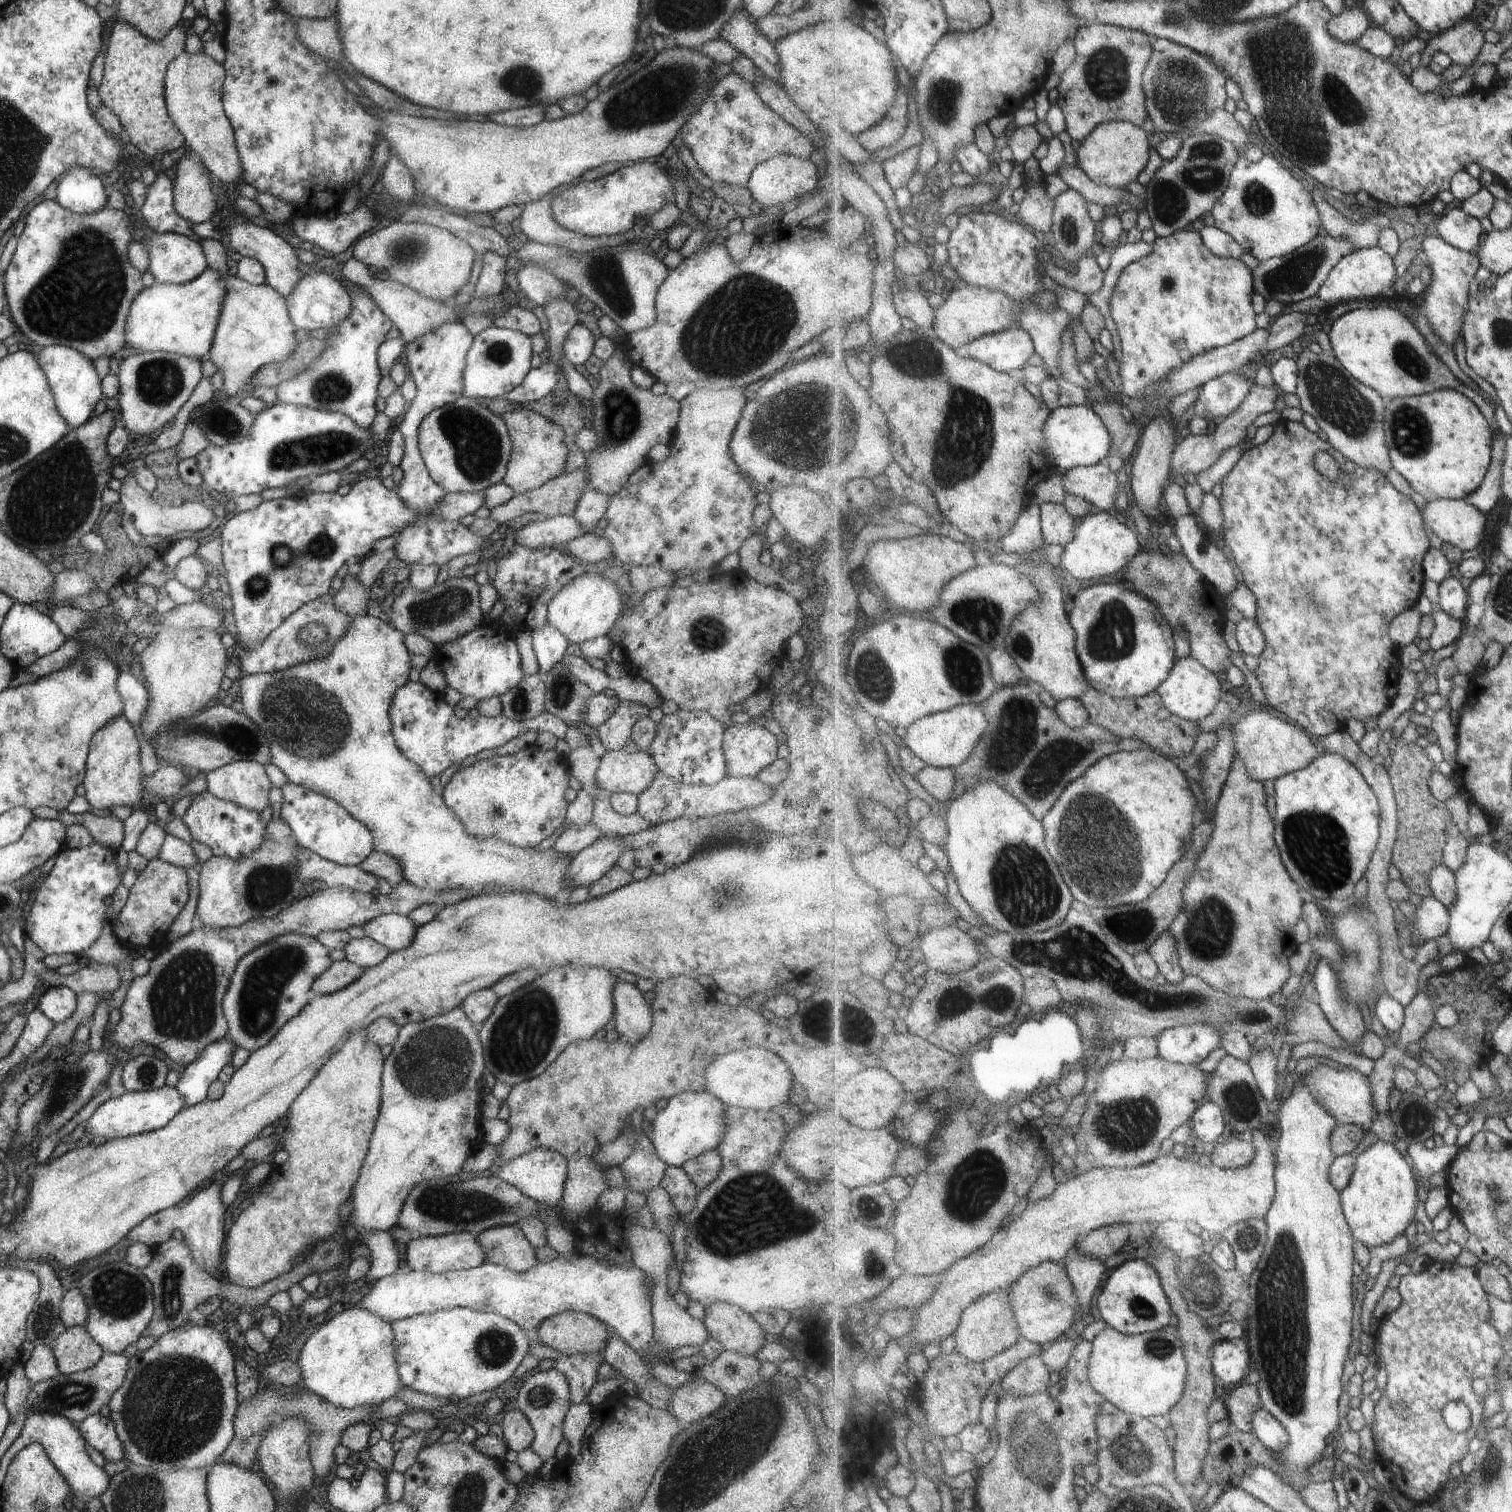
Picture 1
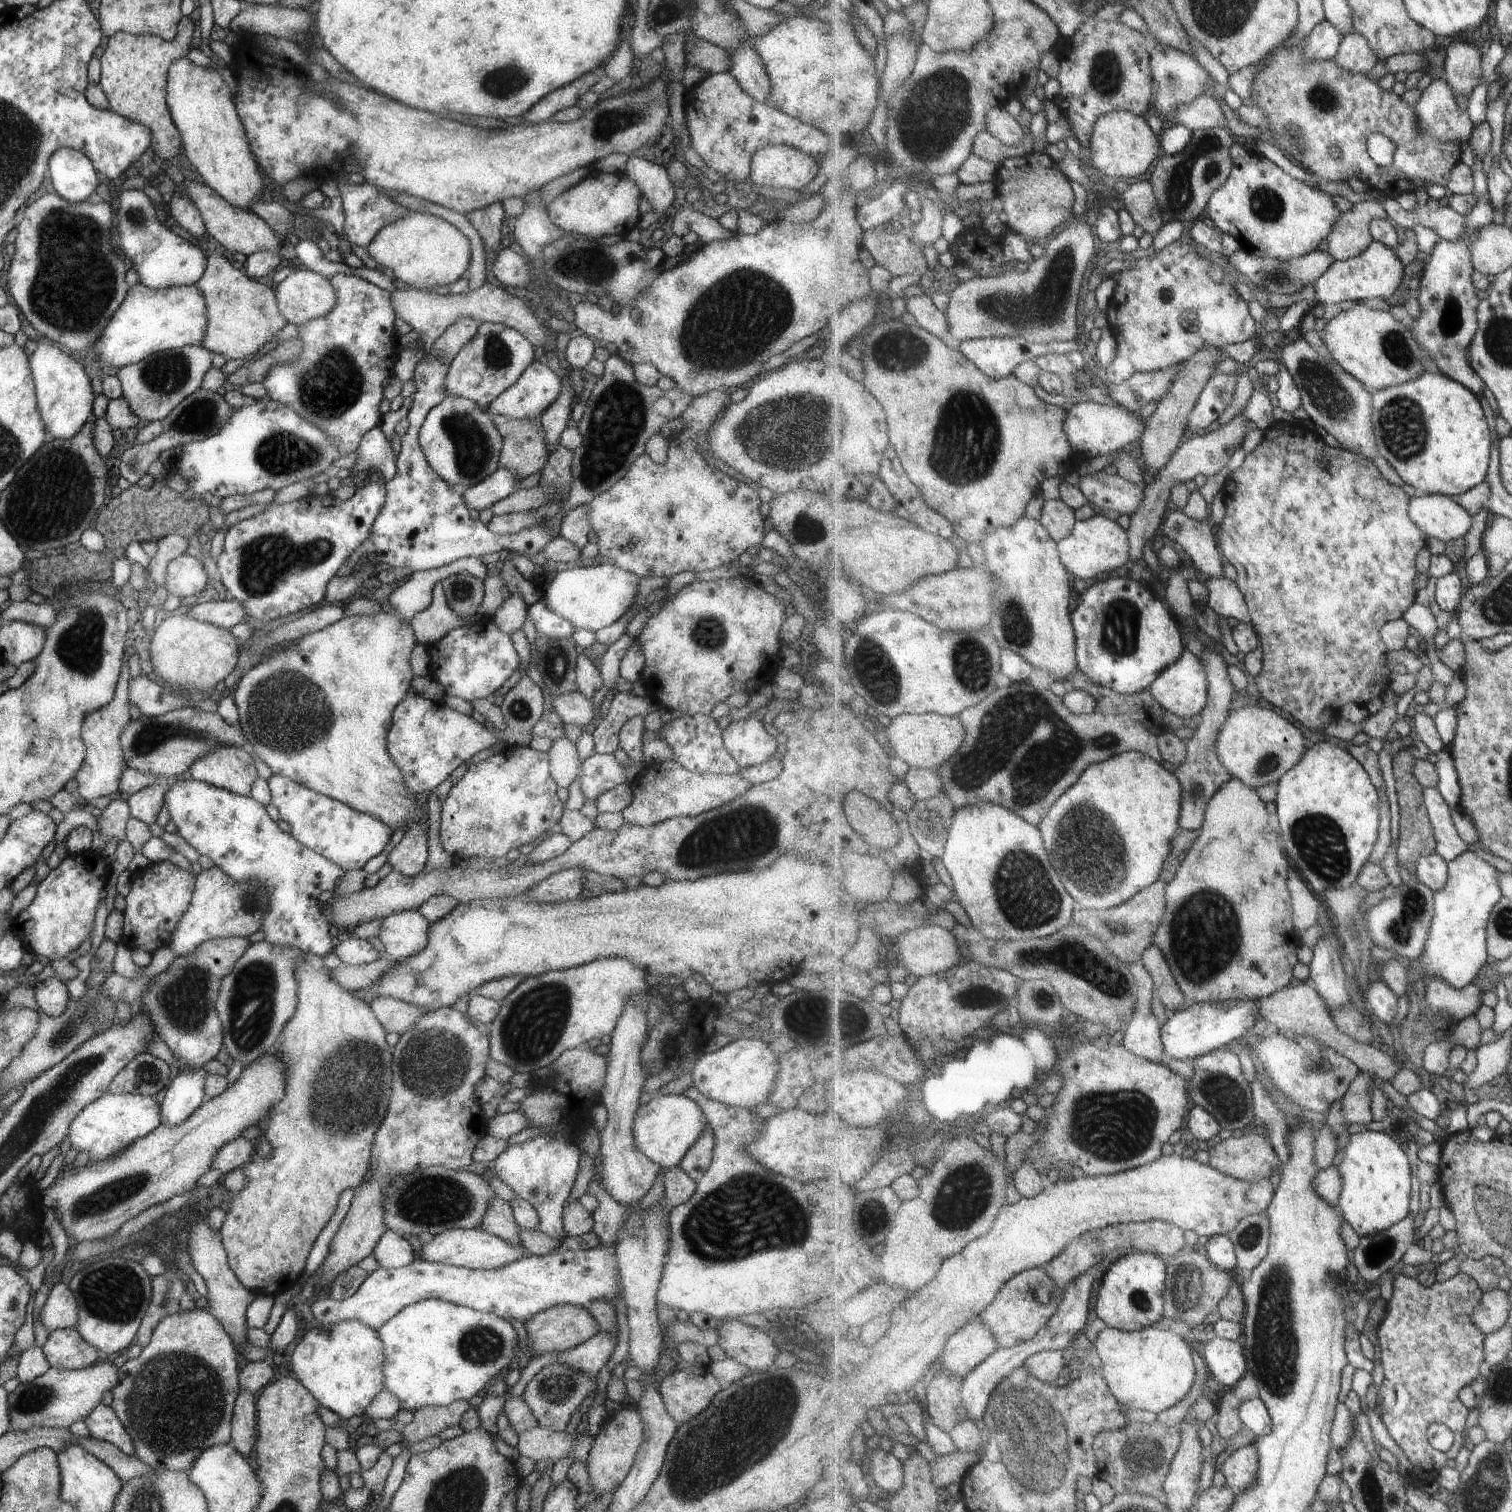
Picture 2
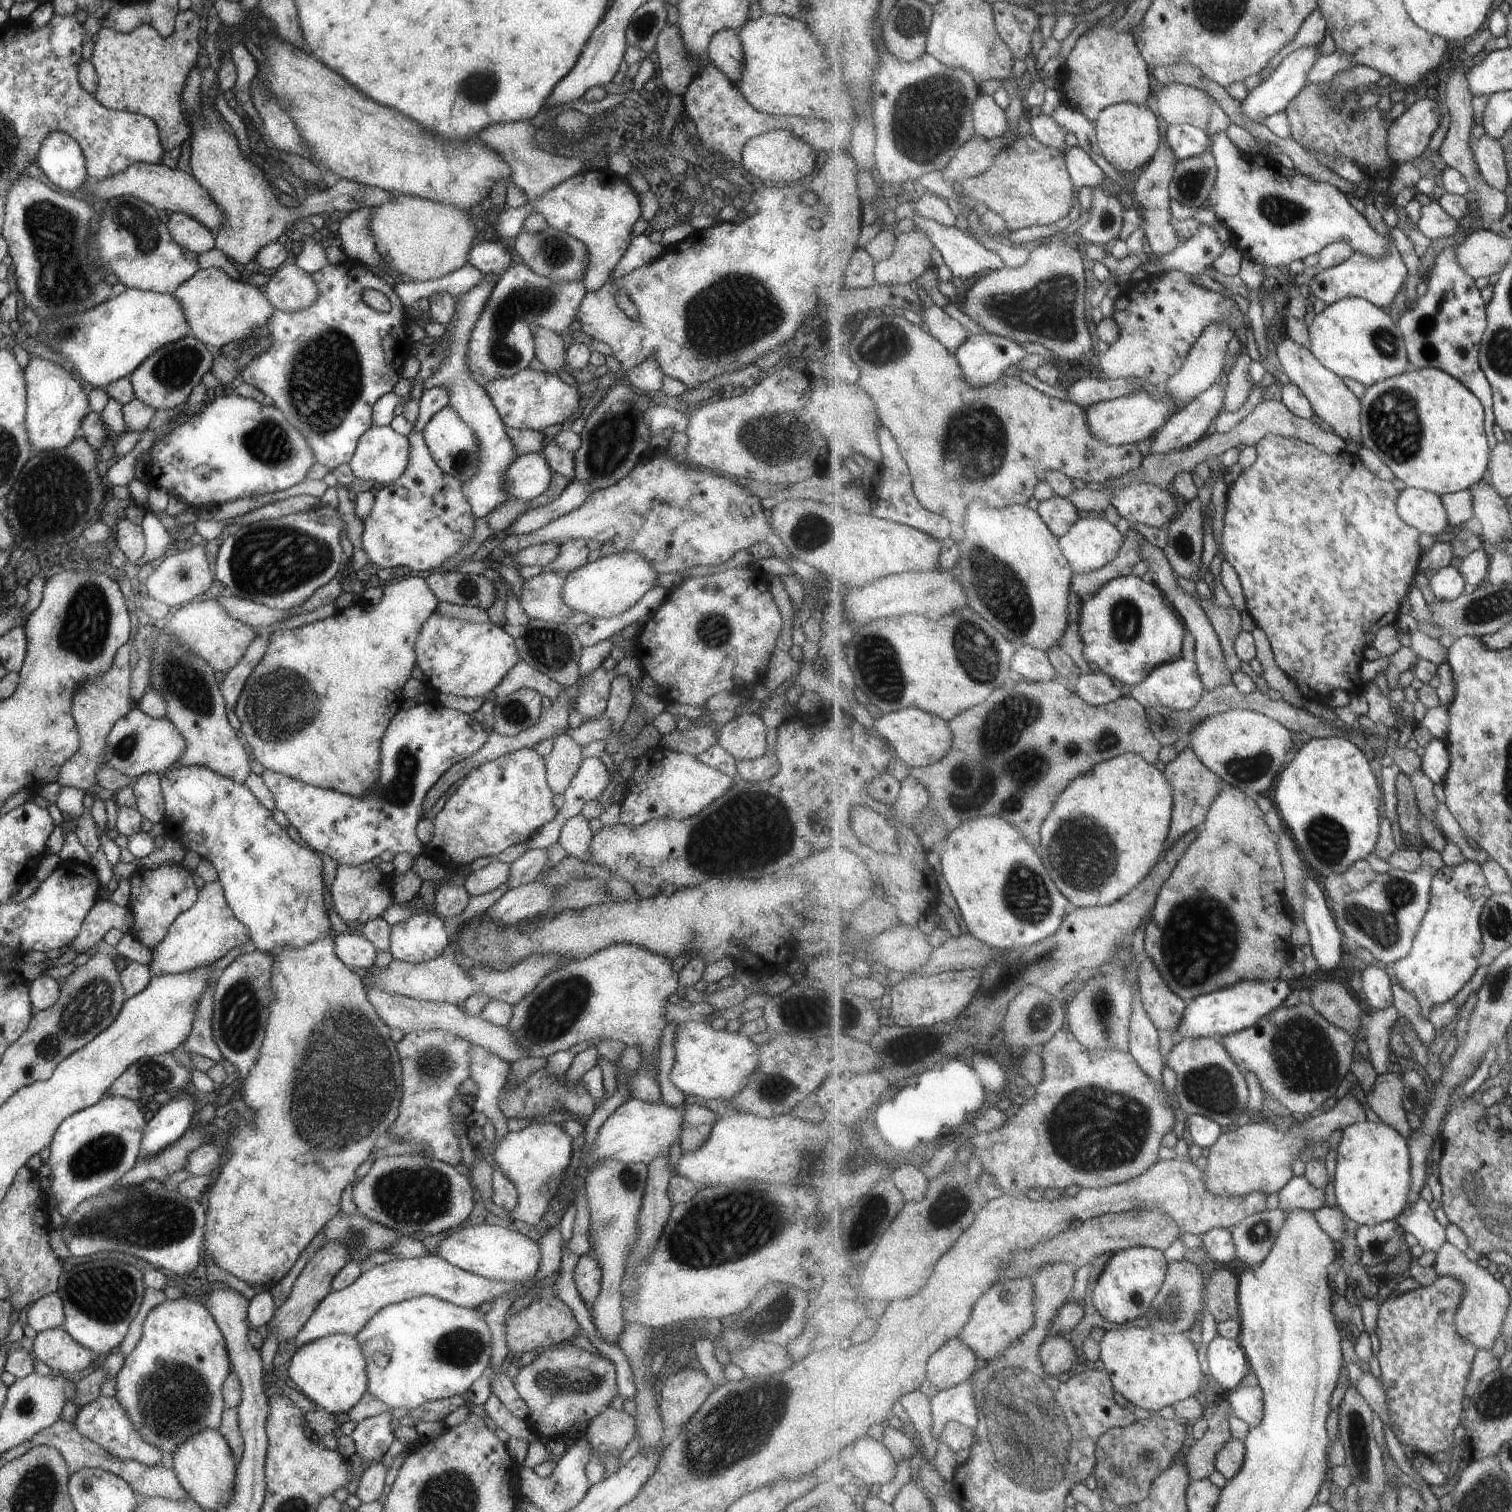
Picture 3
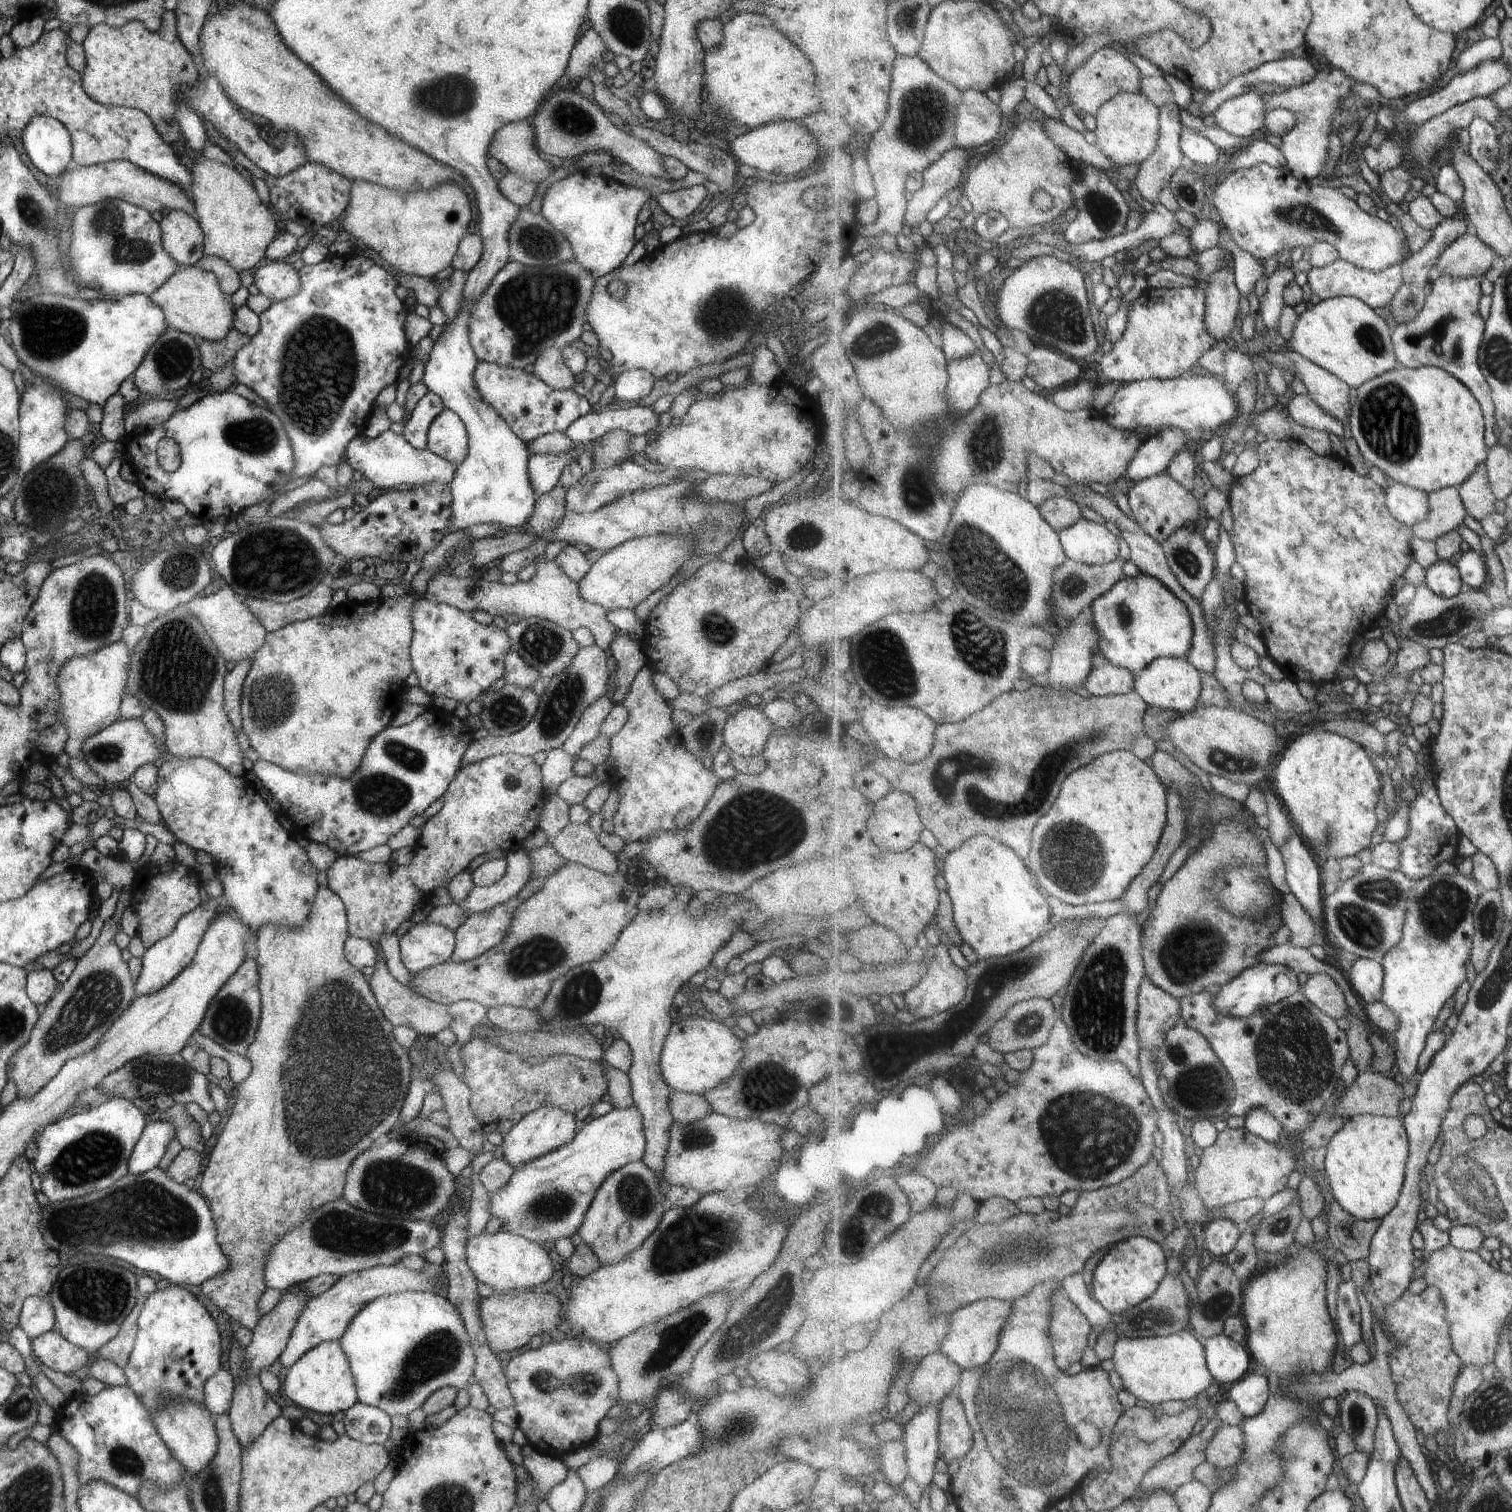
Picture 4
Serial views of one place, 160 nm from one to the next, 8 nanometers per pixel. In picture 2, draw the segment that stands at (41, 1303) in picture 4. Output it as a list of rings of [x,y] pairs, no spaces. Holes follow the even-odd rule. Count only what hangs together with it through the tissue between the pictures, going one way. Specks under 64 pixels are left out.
[[[56,1282],[40,1309],[39,1318],[42,1325],[49,1329],[62,1329],[74,1327],[77,1322],[76,1298],[69,1290],[67,1284]]]

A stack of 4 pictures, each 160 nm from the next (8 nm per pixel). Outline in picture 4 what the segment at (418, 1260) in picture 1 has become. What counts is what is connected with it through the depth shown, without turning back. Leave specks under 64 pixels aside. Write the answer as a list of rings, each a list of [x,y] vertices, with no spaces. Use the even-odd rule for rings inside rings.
[[[499,1230],[494,1234],[483,1231],[467,1238],[465,1248],[467,1266],[476,1280],[494,1290],[528,1290],[531,1286],[545,1283],[553,1272],[548,1250],[543,1250],[536,1242],[507,1231]]]

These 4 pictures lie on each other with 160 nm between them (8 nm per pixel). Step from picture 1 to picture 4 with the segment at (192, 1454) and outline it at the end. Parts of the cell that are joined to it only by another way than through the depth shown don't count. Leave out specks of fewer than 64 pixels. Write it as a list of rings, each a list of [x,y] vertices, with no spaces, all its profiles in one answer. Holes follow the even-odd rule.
[[[170,1284],[163,1290],[147,1295],[136,1318],[136,1325],[136,1337],[127,1364],[122,1368],[126,1378],[124,1385],[138,1396],[148,1414],[153,1413],[166,1399],[186,1399],[203,1404],[203,1383],[221,1366],[219,1330],[203,1305],[183,1286]]]

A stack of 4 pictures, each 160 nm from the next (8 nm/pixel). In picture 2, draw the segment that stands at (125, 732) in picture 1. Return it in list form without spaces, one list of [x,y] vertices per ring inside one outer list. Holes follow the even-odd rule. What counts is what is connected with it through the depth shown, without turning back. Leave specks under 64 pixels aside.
[[[125,649],[122,656],[121,670],[110,701],[97,710],[88,712],[80,726],[80,737],[85,747],[85,756],[79,770],[75,773],[74,779],[77,781],[77,794],[87,802],[93,801],[94,798],[99,796],[107,796],[115,791],[119,792],[118,780],[123,769],[127,768],[119,738],[122,729],[131,720],[129,718],[129,704],[127,703],[127,689],[130,678],[127,673],[126,654]]]

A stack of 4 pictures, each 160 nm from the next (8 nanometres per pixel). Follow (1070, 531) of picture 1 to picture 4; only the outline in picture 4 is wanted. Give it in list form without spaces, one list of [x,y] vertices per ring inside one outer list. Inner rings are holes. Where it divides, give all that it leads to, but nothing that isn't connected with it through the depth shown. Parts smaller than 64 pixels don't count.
[[[1053,497],[1039,507],[1044,519],[1056,530],[1062,531],[1077,524],[1083,516],[1081,508],[1065,497]]]

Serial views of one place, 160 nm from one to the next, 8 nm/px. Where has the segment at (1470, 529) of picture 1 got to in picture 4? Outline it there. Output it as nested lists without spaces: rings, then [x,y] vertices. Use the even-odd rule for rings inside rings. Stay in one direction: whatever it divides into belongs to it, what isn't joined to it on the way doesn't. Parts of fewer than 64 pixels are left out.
[[[1395,482],[1387,488],[1385,498],[1392,515],[1411,528],[1429,518],[1430,498],[1425,491]]]

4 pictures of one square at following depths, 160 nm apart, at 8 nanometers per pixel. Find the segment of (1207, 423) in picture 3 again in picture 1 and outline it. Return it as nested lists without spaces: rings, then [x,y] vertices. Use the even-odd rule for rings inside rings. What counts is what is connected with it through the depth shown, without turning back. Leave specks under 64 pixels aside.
[[[1225,373],[1210,380],[1201,387],[1193,404],[1195,414],[1210,422],[1217,417],[1228,417],[1242,405],[1253,384],[1247,376],[1237,373]]]

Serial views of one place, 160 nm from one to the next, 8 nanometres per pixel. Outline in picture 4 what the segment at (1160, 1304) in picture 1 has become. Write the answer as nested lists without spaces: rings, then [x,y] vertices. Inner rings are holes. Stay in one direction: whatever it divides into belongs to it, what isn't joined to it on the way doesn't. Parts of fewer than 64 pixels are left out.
[[[1131,1237],[1109,1248],[1094,1270],[1094,1297],[1114,1316],[1139,1306],[1151,1298],[1168,1275],[1168,1254],[1158,1242],[1147,1237]]]

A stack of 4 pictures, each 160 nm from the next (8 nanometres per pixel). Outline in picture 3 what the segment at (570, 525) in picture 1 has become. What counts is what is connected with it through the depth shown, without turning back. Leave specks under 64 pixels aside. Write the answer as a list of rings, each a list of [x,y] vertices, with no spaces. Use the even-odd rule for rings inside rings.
[[[410,431],[405,437],[408,442],[408,459],[403,472],[389,484],[374,494],[374,503],[369,514],[361,519],[361,548],[368,561],[380,567],[405,567],[411,573],[425,575],[436,570],[443,561],[451,558],[459,549],[466,545],[473,534],[475,517],[470,511],[470,504],[462,493],[461,483],[449,474],[445,474],[433,462],[422,431]]]

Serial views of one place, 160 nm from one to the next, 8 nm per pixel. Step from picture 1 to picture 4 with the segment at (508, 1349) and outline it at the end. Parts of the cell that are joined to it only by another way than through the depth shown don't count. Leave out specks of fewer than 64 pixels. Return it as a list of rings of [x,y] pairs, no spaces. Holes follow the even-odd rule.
[[[405,1291],[374,1298],[354,1314],[338,1343],[353,1375],[357,1401],[380,1408],[390,1417],[408,1415],[420,1408],[421,1403],[441,1387],[463,1390],[472,1380],[475,1357],[464,1322],[453,1304],[437,1293]]]

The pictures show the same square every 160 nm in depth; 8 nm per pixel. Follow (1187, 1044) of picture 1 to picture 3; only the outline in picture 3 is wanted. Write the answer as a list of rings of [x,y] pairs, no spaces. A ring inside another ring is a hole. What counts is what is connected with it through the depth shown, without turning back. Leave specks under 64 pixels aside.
[[[1285,978],[1275,979],[1272,981],[1241,981],[1236,985],[1209,993],[1208,995],[1201,995],[1194,998],[1192,1001],[1186,1003],[1186,1009],[1181,1024],[1178,1026],[1179,1039],[1175,1042],[1180,1042],[1181,1039],[1200,1039],[1200,1038],[1225,1038],[1229,1035],[1241,1032],[1242,1030],[1255,1026],[1260,1018],[1268,1015],[1271,1010],[1277,1010],[1295,988],[1296,981]]]

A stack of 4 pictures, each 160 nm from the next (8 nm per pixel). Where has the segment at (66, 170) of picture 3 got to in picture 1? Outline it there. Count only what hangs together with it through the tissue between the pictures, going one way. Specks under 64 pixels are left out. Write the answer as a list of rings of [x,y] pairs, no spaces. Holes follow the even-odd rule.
[[[70,168],[59,176],[58,181],[55,201],[59,203],[59,206],[70,210],[72,213],[87,215],[89,213],[94,213],[103,208],[104,205],[107,205],[106,200],[108,189],[103,187],[101,180],[91,172],[90,168]]]

